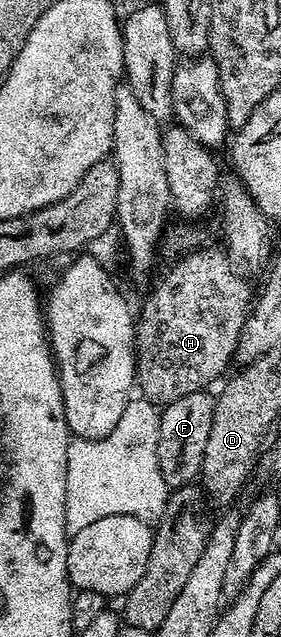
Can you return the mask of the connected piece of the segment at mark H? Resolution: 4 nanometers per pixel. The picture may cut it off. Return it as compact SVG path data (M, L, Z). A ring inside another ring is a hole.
M203 246L198 250L188 251L184 255L187 257L181 259L164 274L163 281L152 290L147 301L143 304L143 309L140 312L138 309L135 321L135 378L138 391L143 391L140 393L156 405L166 406L172 404L177 398L185 398L185 394L193 394L194 392L210 389L212 387L210 384L226 370L227 363L232 363L235 349L239 347L239 335L242 334L243 323L247 321L249 315L248 308L253 292L247 289L246 282L239 277L242 275L233 267L233 261L228 253L222 247L219 248L206 248L206 246Z

